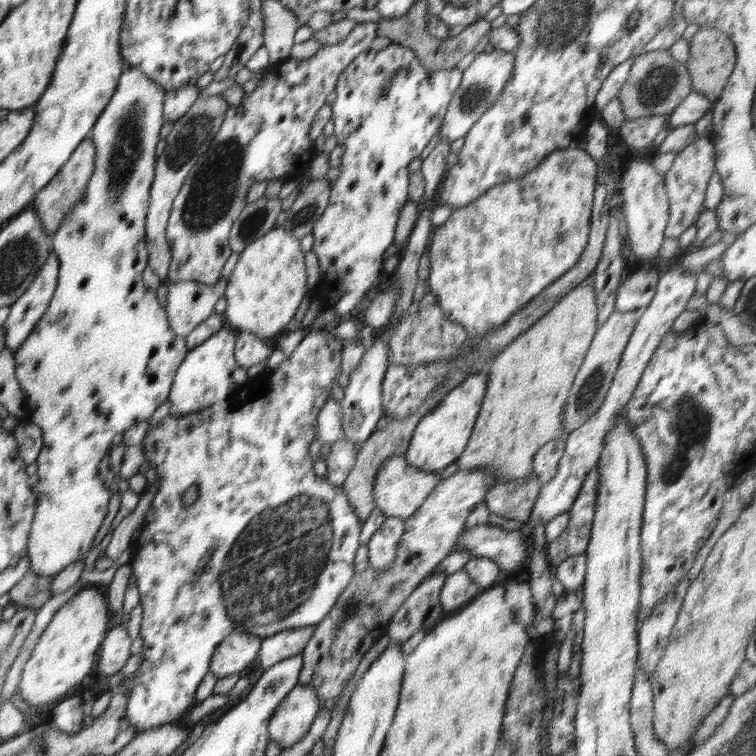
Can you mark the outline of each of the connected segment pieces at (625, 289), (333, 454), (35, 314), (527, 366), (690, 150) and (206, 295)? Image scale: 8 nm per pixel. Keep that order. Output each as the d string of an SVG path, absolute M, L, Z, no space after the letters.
M638 270L628 280L619 284L615 300L615 310L628 312L647 307L655 295L658 284L656 270Z
M346 438L334 442L325 459L327 464L325 480L334 486L341 486L353 469L356 453L353 443Z
M52 251L28 290L9 306L9 315L1 329L5 334L4 347L10 350L10 353L18 353L18 349L46 312L56 290L58 273L59 258Z
M586 281L569 290L542 318L521 332L488 366L488 382L483 403L468 444L457 458L460 470L486 469L496 483L523 481L533 471L537 450L557 438L563 427L563 408L574 377L586 357L597 331L595 292Z
M697 138L680 153L676 153L669 171L663 176L665 189L670 199L670 214L665 238L679 238L680 234L700 218L704 208L706 186L715 170L715 144L709 138Z
M167 278L164 285L168 287L164 310L170 328L178 336L185 337L215 312L214 306L225 293L227 280L220 279L215 285L205 285L195 280L169 282Z

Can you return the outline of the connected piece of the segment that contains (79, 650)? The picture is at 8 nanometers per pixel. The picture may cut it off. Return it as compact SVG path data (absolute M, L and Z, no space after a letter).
M85 587L60 606L48 627L40 635L30 658L21 672L18 691L21 698L33 710L45 711L60 696L64 696L76 685L85 684L92 666L97 662L98 649L110 626L114 624L108 614L108 602L104 587Z

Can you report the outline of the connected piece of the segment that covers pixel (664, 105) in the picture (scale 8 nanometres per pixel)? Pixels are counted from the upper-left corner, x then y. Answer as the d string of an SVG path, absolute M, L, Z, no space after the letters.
M663 48L637 55L617 99L621 103L625 118L636 120L642 117L670 115L692 92L693 86L686 64L672 58L667 49Z

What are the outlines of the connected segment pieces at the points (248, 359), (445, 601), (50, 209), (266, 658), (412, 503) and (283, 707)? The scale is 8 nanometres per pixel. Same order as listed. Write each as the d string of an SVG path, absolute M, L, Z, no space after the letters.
M246 330L236 332L235 359L236 362L245 369L256 364L266 364L269 357L275 351L274 348L266 346L263 338Z
M463 569L447 576L444 586L442 586L439 602L442 608L441 619L446 619L448 616L452 616L454 613L462 610L480 592L482 590Z
M87 137L62 165L58 174L47 185L44 185L44 188L33 198L33 211L38 216L40 223L42 223L41 228L44 229L46 234L53 235L64 221L64 217L68 215L68 211L72 210L74 205L82 201L88 181L95 169L95 156L95 147Z
M316 625L282 630L263 638L254 668L260 666L266 670L285 658L301 653L314 633Z
M393 454L381 466L375 478L375 508L380 509L388 517L396 516L406 520L422 506L428 495L441 481L441 471L426 472L410 466L404 454Z
M297 685L275 710L268 725L272 741L282 749L296 744L309 731L320 704L310 686Z

